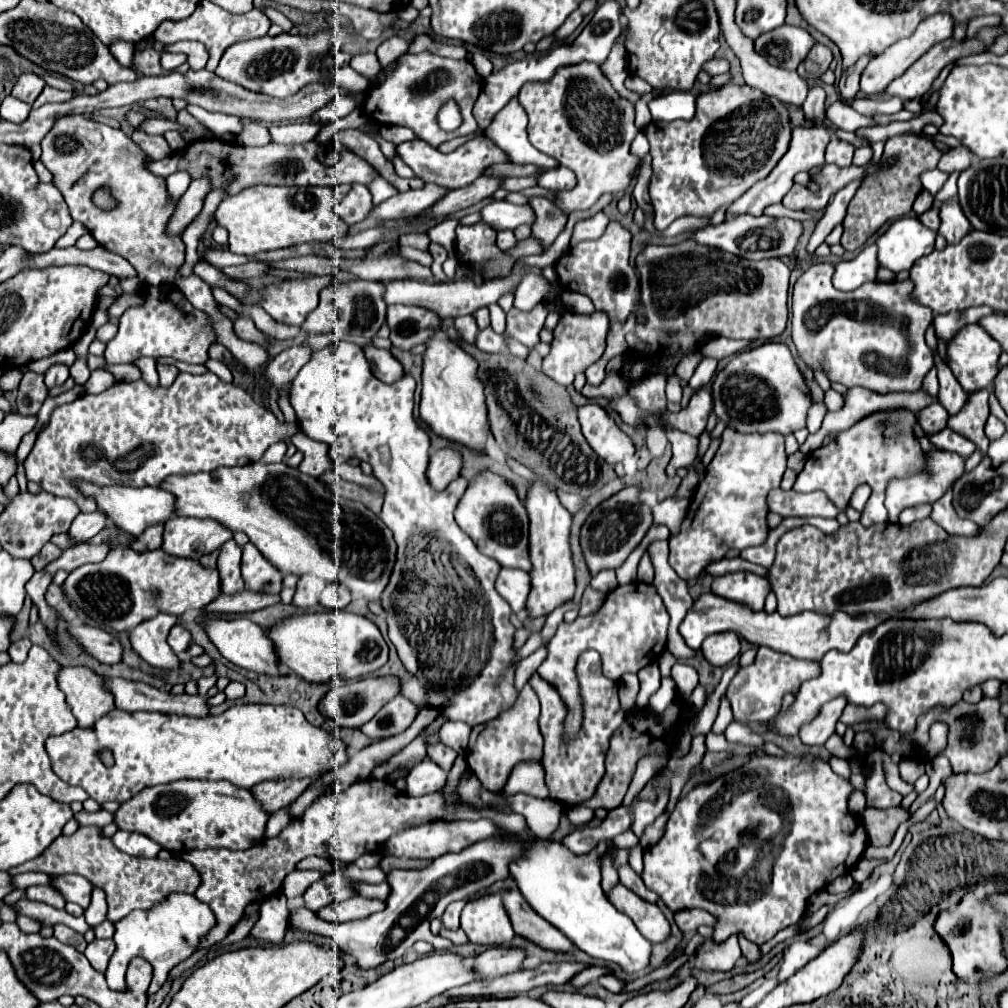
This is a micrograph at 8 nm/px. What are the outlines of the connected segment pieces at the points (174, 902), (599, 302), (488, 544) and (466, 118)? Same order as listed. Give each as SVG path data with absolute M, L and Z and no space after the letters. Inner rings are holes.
M171 893L167 899L163 899L163 903L155 903L151 911L133 911L131 915L115 923L113 941L117 947L105 971L107 985L121 991L125 987L125 971L131 959L141 957L147 959L147 963L151 963L153 967L153 981L149 985L149 993L155 993L167 981L169 971L197 951L197 947L215 927L215 923L217 919L211 907L207 907L207 903L195 899L195 895L189 893Z
M609 221L605 233L599 239L579 241L577 245L569 247L567 253L555 263L561 286L591 297L595 309L605 311L611 317L611 323L625 321L639 301L637 275L629 265L629 247L631 233L619 221Z
M481 473L475 477L455 509L457 525L473 539L477 549L493 557L501 567L531 571L529 561L529 519L515 489L499 475Z
M419 53L419 55L403 55L397 59L395 69L377 85L367 89L365 97L365 115L381 125L403 125L415 131L415 135L423 141L427 141L431 147L439 147L441 143L461 137L461 135L479 135L481 127L475 123L471 109L481 93L483 79L479 79L479 73L469 61L453 61L445 57L437 57L431 53ZM449 97L453 97L463 113L463 125L459 131L445 133L437 125L437 109L441 103L445 103Z

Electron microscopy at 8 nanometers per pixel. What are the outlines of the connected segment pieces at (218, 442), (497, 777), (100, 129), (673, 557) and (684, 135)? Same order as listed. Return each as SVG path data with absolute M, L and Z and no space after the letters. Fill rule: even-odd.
M181 373L179 379L167 389L151 389L143 379L125 383L119 381L99 395L85 393L73 403L61 405L51 413L49 425L37 435L37 441L25 459L25 477L57 497L67 497L77 503L83 513L95 511L95 499L79 495L75 481L89 481L97 487L109 485L161 485L171 475L191 475L213 471L217 467L235 467L249 461L259 461L263 451L299 433L297 423L279 421L269 409L257 405L253 397L237 385L223 383L215 373L189 375Z
M525 683L513 709L501 713L497 719L473 727L467 749L467 765L471 771L475 771L483 787L487 787L489 791L499 791L505 785L511 769L519 761L543 757L543 735L539 731L539 715L541 715L539 697L531 687L531 683Z
M83 115L61 117L43 137L41 149L41 161L55 175L53 185L63 193L71 217L81 221L99 245L133 263L143 283L173 283L177 267L181 267L185 259L185 243L181 237L165 233L175 205L169 203L165 179L145 169L149 157L121 129L113 129ZM101 185L111 187L113 197L119 201L117 209L103 211L91 203L93 191Z
M727 427L721 439L707 475L691 497L679 531L669 537L669 565L685 581L695 579L709 563L723 559L729 549L743 551L767 541L767 495L781 485L787 467L783 435L779 433L743 435Z
M727 83L717 91L709 91L697 97L697 113L689 123L681 121L651 121L643 133L651 145L653 157L653 175L649 185L651 205L655 209L653 225L657 231L665 231L675 219L685 215L695 217L713 217L713 213L723 207L731 205L739 195L743 195L749 187L757 181L765 179L777 161L787 153L791 141L791 113L779 99L771 99L763 95L759 89Z

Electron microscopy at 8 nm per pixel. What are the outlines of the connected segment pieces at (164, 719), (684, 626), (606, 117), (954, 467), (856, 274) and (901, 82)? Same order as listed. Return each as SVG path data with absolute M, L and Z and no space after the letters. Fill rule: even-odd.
M235 705L223 715L209 715L203 719L151 711L127 713L115 709L97 721L93 729L75 729L59 737L51 737L47 739L45 747L53 771L69 785L83 787L97 803L123 803L145 787L177 779L225 779L229 783L235 783L235 787L251 789L253 785L271 779L315 779L349 763L347 745L343 741L331 735L325 727L311 725L299 709L287 705ZM105 735L109 737L109 749L113 751L111 767L105 767L99 759L99 751L105 747Z
M713 593L701 595L693 607L687 611L685 619L679 625L679 633L683 635L685 643L691 649L699 649L705 637L721 631L735 631L737 635L751 637L751 643L755 645L767 645L777 651L783 651L787 655L793 655L797 659L821 659L827 651L839 649L839 651L851 651L851 647L857 643L857 639L875 629L879 623L889 619L891 615L859 615L853 619L851 615L837 611L833 617L819 615L815 611L803 611L799 615L781 617L779 613L765 613L765 611L751 611L739 603L727 601L723 597L717 597Z
M579 63L559 69L551 81L545 83L527 83L519 91L519 103L525 107L529 115L529 141L535 149L559 161L559 165L567 165L577 175L577 185L567 191L555 191L555 205L565 213L573 213L577 209L591 209L603 193L621 193L631 183L631 171L637 161L629 153L629 145L639 133L635 125L635 107L631 101L623 99L609 79L603 75L597 63Z
M933 451L933 453L927 453L927 469L923 473L917 473L917 475L911 475L911 477L905 477L905 479L895 479L889 483L887 487L887 499L885 499L885 505L887 505L888 521L890 523L897 523L899 513L909 507L909 505L919 505L919 503L933 503L935 499L939 499L945 489L963 475L965 471L965 459L961 455L955 455L955 453L949 453L949 451Z
M867 245L857 257L849 261L837 261L835 265L835 275L833 275L833 285L839 291L855 291L867 281L875 279L877 273L877 247Z
M995 27L995 29L983 29L983 31L981 31L981 41L965 41L965 39L963 39L963 41L955 41L955 39L947 39L947 41L937 43L937 45L931 47L923 57L919 57L919 59L905 71L905 75L901 75L901 77L897 77L895 81L891 81L891 85L889 85L885 91L887 91L891 97L899 97L901 101L919 99L919 97L923 97L923 95L929 91L931 83L935 81L935 77L941 73L941 69L943 69L945 65L949 65L949 63L953 63L953 61L957 61L957 59L961 59L961 57L967 57L967 55L973 55L973 53L985 51L985 47L987 47L997 35L1001 35L999 27Z

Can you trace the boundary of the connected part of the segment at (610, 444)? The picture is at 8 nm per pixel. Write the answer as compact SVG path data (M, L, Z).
M595 403L577 409L581 431L591 449L609 465L621 463L635 453L631 439L615 425L607 411Z

